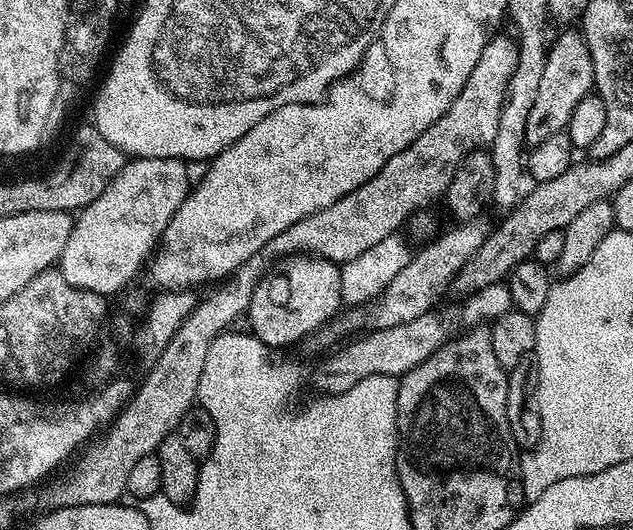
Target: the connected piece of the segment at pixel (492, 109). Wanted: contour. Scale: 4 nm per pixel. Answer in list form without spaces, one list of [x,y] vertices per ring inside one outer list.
[[[494,34],[489,40],[475,69],[471,69],[471,77],[467,77],[467,85],[459,97],[455,97],[451,109],[447,109],[447,113],[439,117],[427,133],[415,137],[403,153],[395,153],[395,157],[391,157],[391,161],[387,161],[387,165],[383,165],[371,181],[359,185],[359,189],[347,193],[347,197],[339,197],[335,205],[319,209],[319,213],[311,213],[303,217],[303,221],[295,221],[295,225],[291,225],[291,229],[283,229],[279,237],[271,237],[271,241],[267,241],[255,257],[243,261],[228,281],[213,289],[218,291],[211,292],[206,299],[198,302],[187,321],[179,325],[175,337],[167,341],[167,349],[163,349],[156,363],[146,370],[149,372],[141,387],[139,383],[129,402],[104,432],[105,443],[94,442],[88,448],[90,451],[72,464],[73,472],[64,477],[64,482],[54,478],[48,484],[46,508],[116,503],[126,494],[125,486],[131,468],[142,457],[154,454],[163,437],[174,434],[179,421],[183,421],[186,413],[198,402],[203,387],[201,378],[205,375],[205,362],[211,359],[213,341],[222,338],[236,324],[233,322],[248,312],[255,285],[278,259],[286,255],[306,254],[344,265],[359,257],[359,253],[371,249],[371,245],[383,241],[383,237],[400,232],[411,216],[432,208],[432,203],[444,196],[461,162],[472,151],[488,148],[495,141],[501,104],[505,101],[511,73],[515,73],[517,64],[516,38],[501,34]]]

